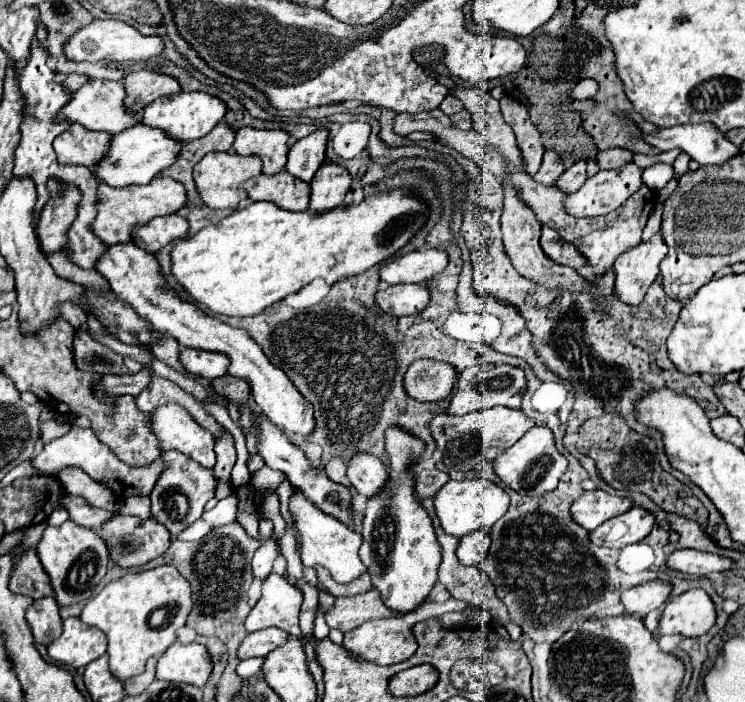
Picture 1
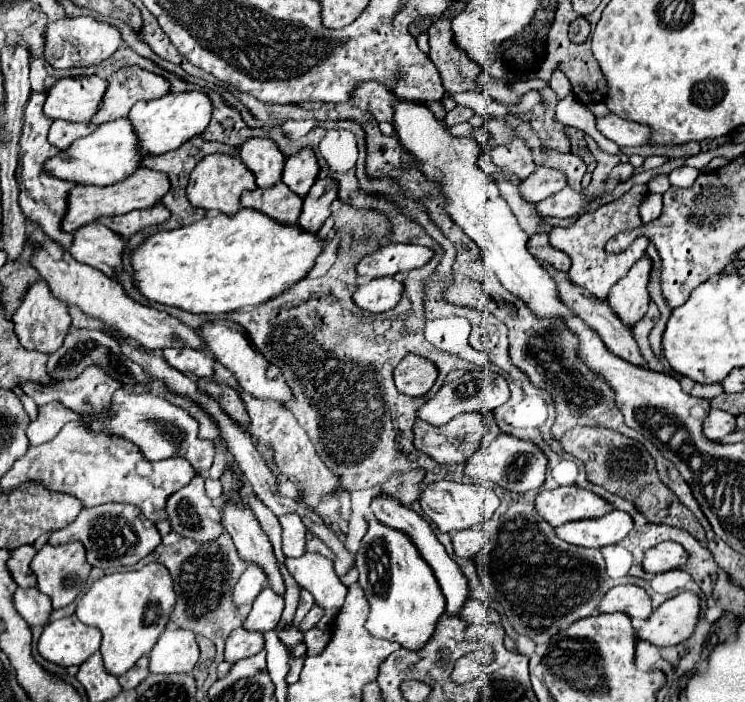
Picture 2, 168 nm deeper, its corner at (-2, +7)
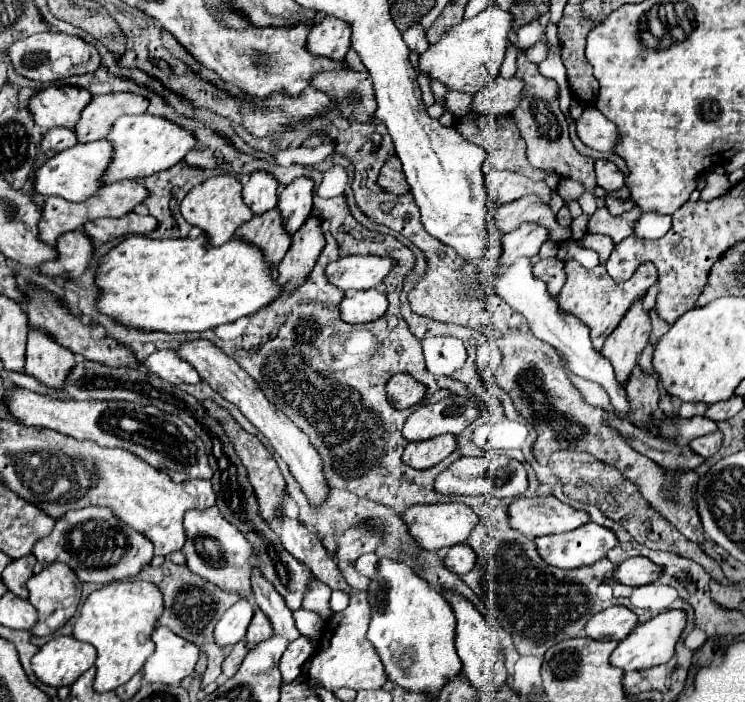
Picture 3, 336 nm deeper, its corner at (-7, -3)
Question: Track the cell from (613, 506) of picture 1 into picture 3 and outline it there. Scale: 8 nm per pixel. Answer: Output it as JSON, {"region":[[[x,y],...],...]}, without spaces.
{"region":[[[520,496],[508,506],[510,528],[528,538],[570,532],[586,522],[588,514],[566,506],[554,496]]]}

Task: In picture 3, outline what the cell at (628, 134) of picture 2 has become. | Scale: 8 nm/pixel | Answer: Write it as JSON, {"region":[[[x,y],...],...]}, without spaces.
{"region":[[[596,108],[582,112],[576,120],[576,134],[584,146],[598,152],[612,152],[612,146],[616,146],[616,124],[604,118]]]}

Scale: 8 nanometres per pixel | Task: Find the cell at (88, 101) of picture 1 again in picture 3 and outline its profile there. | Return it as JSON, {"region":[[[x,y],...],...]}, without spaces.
{"region":[[[52,84],[34,92],[28,100],[28,110],[34,122],[42,128],[72,128],[76,126],[76,118],[80,118],[80,110],[90,102],[90,92],[78,86],[58,86]]]}

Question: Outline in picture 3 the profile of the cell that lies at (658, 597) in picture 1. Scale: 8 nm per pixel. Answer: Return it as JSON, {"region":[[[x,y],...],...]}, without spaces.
{"region":[[[612,606],[598,614],[594,614],[584,626],[582,634],[592,640],[624,640],[634,626],[638,626],[638,618],[624,606]]]}

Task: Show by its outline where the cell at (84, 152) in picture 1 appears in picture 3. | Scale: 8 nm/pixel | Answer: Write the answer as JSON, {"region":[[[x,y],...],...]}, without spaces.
{"region":[[[52,128],[52,130],[48,130],[48,132],[42,136],[38,150],[40,150],[40,154],[44,154],[46,158],[52,158],[52,156],[56,156],[60,150],[66,150],[66,148],[70,148],[70,146],[74,146],[74,144],[78,144],[74,130],[70,130],[70,128]]]}

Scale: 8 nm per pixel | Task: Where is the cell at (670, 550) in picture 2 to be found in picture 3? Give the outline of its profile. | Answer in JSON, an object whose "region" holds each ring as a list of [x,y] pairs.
{"region":[[[628,558],[626,562],[620,562],[612,570],[612,580],[626,584],[626,586],[644,586],[650,584],[652,578],[656,578],[656,566],[648,562],[646,558]]]}

